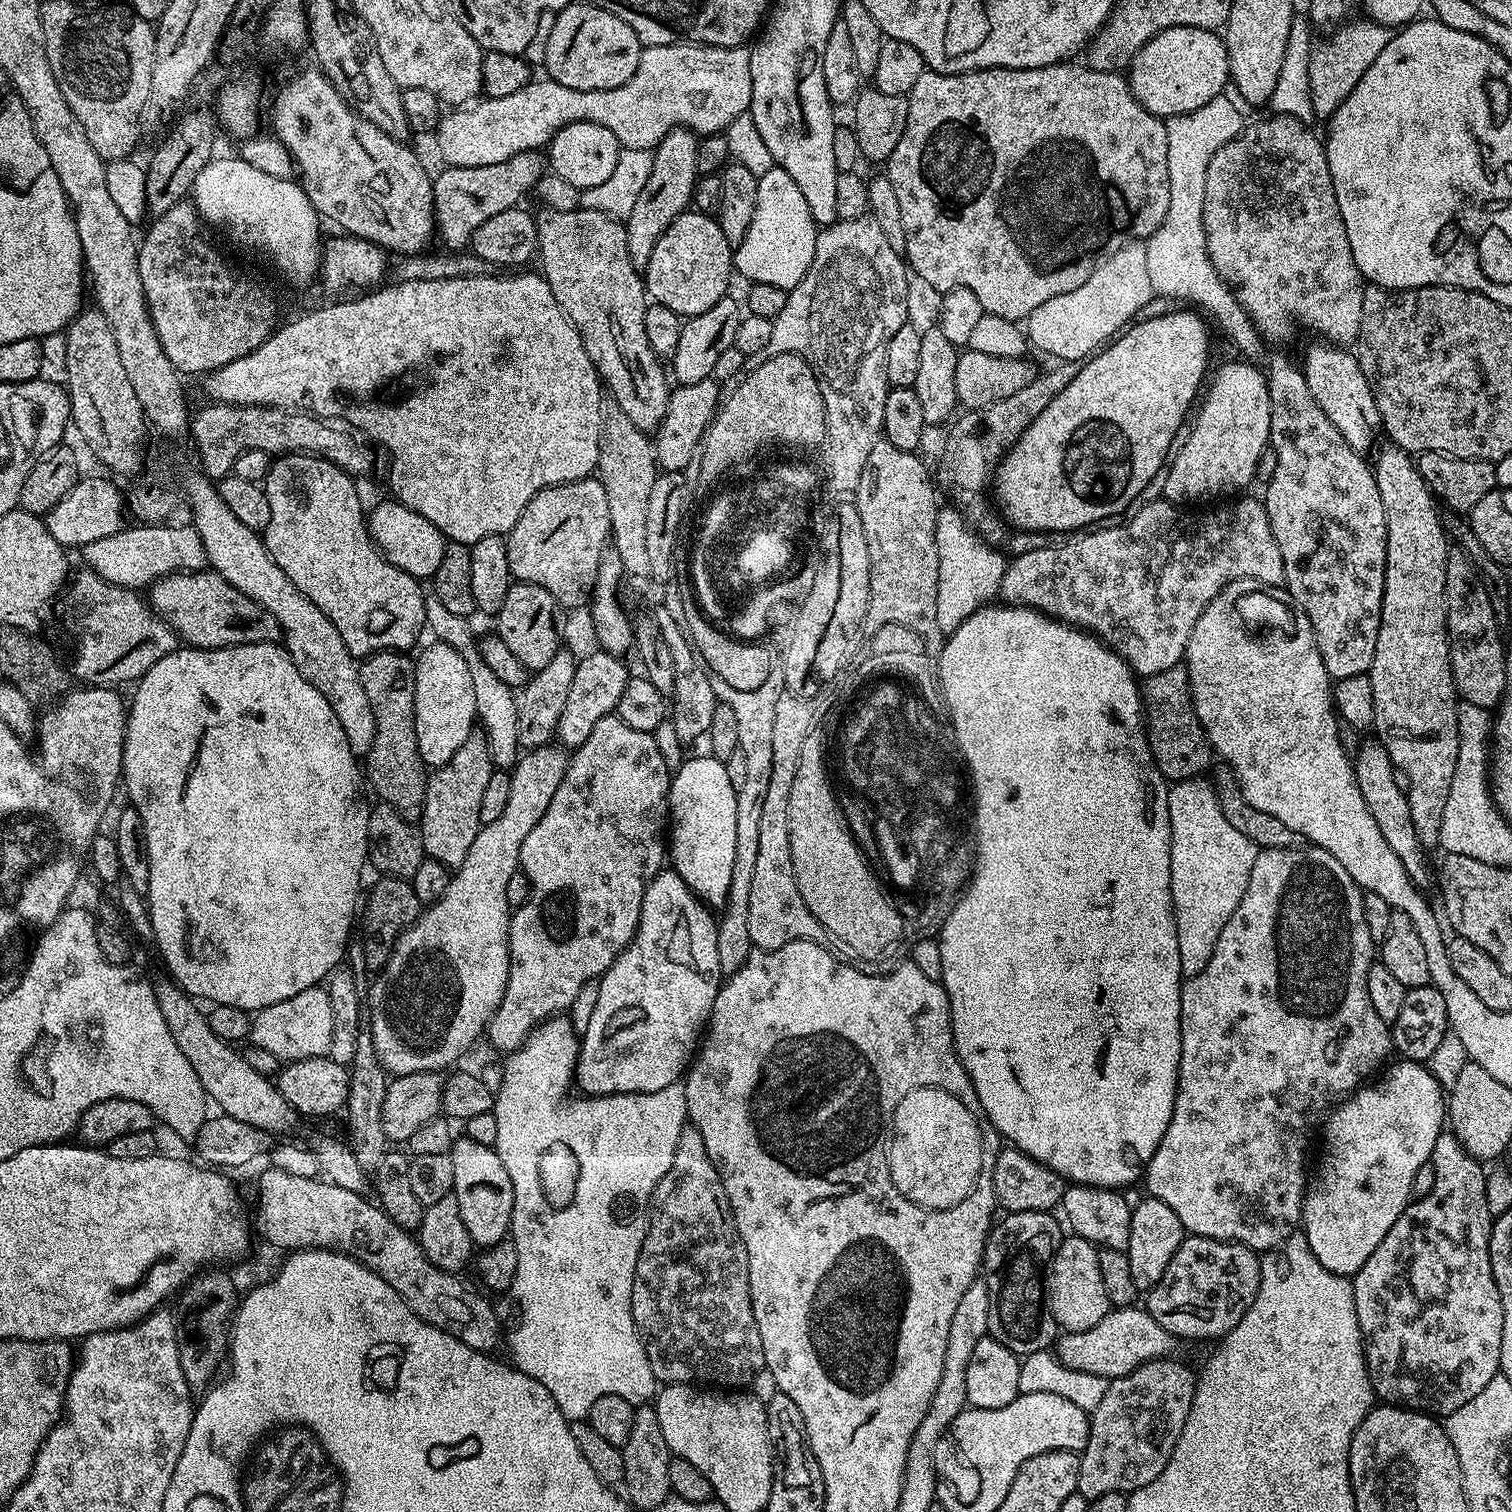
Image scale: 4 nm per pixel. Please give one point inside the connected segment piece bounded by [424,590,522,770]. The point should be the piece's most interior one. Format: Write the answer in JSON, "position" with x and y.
{"position":[496,709]}

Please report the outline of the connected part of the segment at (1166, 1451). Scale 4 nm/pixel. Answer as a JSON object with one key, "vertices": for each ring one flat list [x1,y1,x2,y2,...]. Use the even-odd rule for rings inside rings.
{"vertices":[[1165,1358,1151,1360,1130,1374,1109,1380,1102,1402,1090,1414,1088,1441,1079,1453,1077,1493,1091,1502,1102,1498,1102,1494,1130,1494,1146,1482,1154,1482,1170,1462,1178,1434,1186,1426,1197,1379,1197,1373,1183,1368,1176,1358]]}

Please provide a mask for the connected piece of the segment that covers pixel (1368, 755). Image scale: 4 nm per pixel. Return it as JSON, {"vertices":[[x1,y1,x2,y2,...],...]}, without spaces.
{"vertices":[[1379,742,1365,743,1361,747,1360,753,1354,757,1354,767,1356,770,1356,781,1358,790,1362,790,1362,798,1366,798,1366,806,1370,814,1374,814,1374,822,1378,822,1378,830,1382,830,1382,838,1386,838,1386,843,1390,845,1390,850,1398,854,1398,862,1406,866,1406,874,1415,882,1416,887,1424,890,1427,884,1434,880,1434,872,1428,869,1428,864,1424,861,1426,849,1420,845,1418,834,1414,830,1414,821,1410,818,1410,802,1405,789,1394,782,1396,767,1392,765,1390,754]]}

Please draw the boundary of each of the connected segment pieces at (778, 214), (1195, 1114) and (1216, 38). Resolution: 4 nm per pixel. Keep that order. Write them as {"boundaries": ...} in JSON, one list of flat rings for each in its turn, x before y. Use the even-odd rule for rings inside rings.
{"boundaries":[[[774,166,758,177,758,202,754,206,754,218,750,218,750,230,746,230,746,238,734,248,735,271,739,275,741,272,752,284,790,290,798,286,806,270,810,270,817,231,802,190,798,190,786,170]],[[1297,846,1257,851,1246,894,1242,894,1238,910,1234,910,1226,926,1222,926,1210,962,1203,972,1197,976,1189,976,1181,983,1182,1054,1174,1114,1170,1118,1166,1134,1162,1134,1158,1150,1154,1150,1154,1158,1150,1158,1145,1167,1142,1184,1148,1187,1147,1195,1151,1199,1166,1202,1166,1206,1170,1206,1174,1214,1178,1214,1178,1222,1182,1222,1185,1233,1215,1240,1231,1240,1245,1244,1257,1254,1263,1254,1279,1249,1301,1227,1300,1211,1304,1205,1306,1187,1304,1155,1308,1152,1312,1131,1315,1128,1317,1131,1329,1105,1361,1087,1366,1078,1371,1077,1381,1067,1380,1060,1386,1059,1388,1052,1393,1051,1389,1021,1378,1018,1370,1003,1370,993,1366,990,1366,974,1374,963,1374,941,1370,938,1370,930,1366,930,1363,905,1364,892,1356,885,1354,878,1346,874,1346,866,1342,866,1342,862,1338,862,1338,858,1334,858,1334,854,1330,854,1325,848]],[[1194,26,1162,30,1138,50,1126,69,1126,79,1136,101,1150,110,1152,116,1167,118,1190,114,1190,110,1206,106,1206,102,1229,87,1228,51,1223,35,1210,28]]]}

